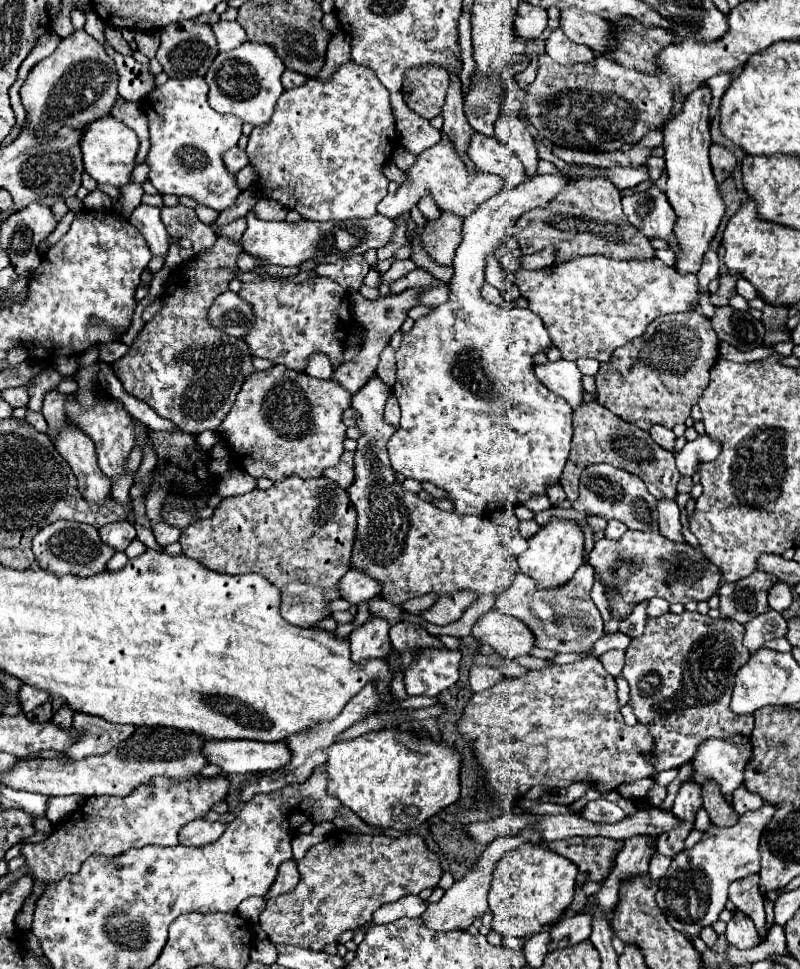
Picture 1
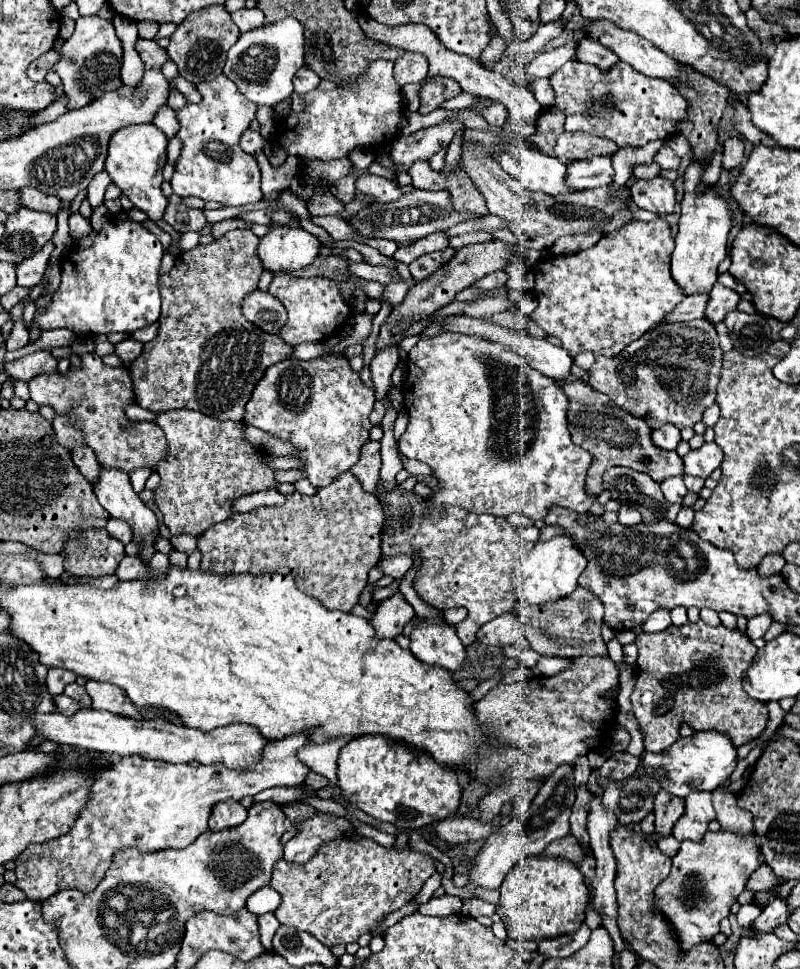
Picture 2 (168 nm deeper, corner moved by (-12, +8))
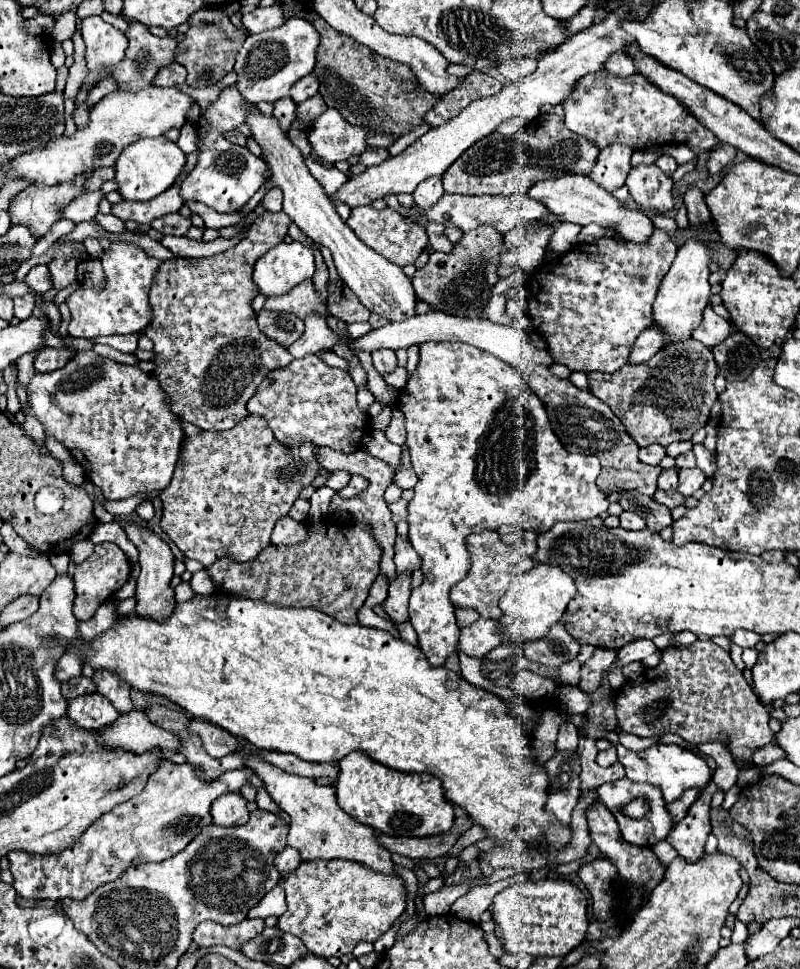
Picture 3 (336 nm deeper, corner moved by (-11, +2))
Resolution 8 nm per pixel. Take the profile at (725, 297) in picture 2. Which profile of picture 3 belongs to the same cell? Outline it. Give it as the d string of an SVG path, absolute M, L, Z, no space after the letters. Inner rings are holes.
M707 306L703 312L701 326L693 332L693 338L703 342L707 348L713 348L719 342L723 342L729 334L731 334L731 324L725 318L717 316L711 310L711 306Z

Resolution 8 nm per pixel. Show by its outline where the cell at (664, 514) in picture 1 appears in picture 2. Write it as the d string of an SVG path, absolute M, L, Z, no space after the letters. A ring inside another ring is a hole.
M666 478L662 484L662 492L664 492L664 498L672 504L682 504L684 502L684 496L686 496L686 486L682 482L682 478Z

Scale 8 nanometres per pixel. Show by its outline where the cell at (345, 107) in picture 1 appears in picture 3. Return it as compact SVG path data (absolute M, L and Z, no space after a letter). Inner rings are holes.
M333 108L325 110L309 130L309 142L315 156L327 162L347 160L355 154L365 152L367 138L369 130L363 130L361 126L351 126Z

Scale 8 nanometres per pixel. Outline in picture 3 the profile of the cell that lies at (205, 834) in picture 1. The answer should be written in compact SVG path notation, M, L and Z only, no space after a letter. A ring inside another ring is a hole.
M227 792L213 802L211 816L219 826L241 826L249 820L247 800L239 792Z

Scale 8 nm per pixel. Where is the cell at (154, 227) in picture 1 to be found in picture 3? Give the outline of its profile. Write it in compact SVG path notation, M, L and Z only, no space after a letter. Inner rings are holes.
M165 136L137 140L123 150L123 154L115 164L117 166L115 180L119 184L119 194L127 200L137 200L137 202L151 200L173 186L173 182L183 172L185 162L187 162L187 156L181 152L181 148Z

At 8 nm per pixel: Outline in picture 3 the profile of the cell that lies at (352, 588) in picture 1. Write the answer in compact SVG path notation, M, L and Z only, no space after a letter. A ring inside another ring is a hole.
M397 536L395 540L395 566L397 572L413 572L415 568L419 568L419 554L415 554L413 546L409 544L409 540Z

